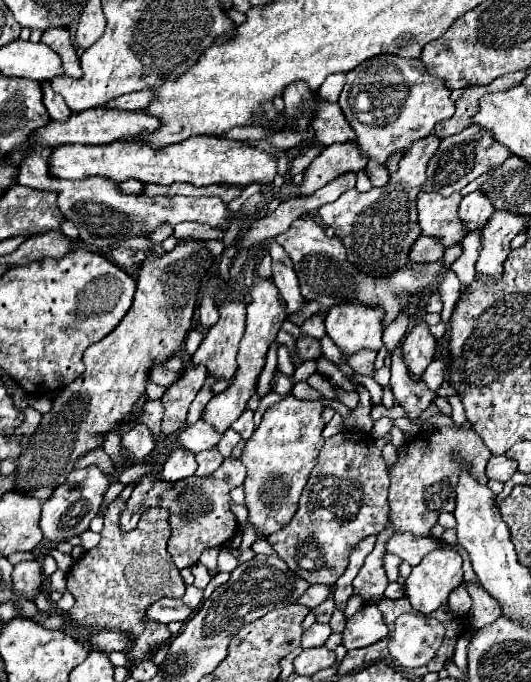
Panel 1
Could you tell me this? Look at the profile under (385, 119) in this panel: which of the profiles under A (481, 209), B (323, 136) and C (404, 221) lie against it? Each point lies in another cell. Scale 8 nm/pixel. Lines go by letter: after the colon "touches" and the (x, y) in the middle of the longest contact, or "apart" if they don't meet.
A: apart
B: touches (347, 121)
C: touches (419, 139)

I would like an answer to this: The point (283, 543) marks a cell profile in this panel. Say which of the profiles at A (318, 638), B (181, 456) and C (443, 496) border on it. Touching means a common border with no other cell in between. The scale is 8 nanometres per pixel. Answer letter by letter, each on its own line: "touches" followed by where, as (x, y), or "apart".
A: apart
B: apart
C: touches (387, 498)

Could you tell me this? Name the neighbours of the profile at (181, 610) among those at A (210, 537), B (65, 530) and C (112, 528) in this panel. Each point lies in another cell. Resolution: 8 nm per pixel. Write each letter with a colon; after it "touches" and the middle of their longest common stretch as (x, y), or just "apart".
A: apart
B: apart
C: touches (153, 603)

